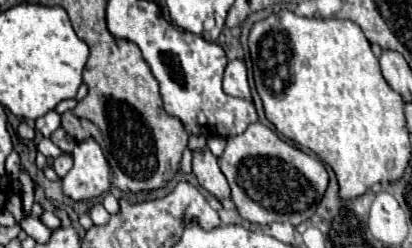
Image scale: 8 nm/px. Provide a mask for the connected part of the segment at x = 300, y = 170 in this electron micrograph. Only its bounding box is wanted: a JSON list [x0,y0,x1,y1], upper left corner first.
[219,122,327,226]

